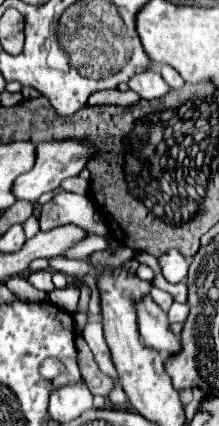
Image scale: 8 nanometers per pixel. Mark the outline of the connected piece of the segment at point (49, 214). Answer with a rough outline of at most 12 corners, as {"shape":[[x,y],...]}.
{"shape":[[62,191],[42,205],[40,231],[80,225],[108,233],[86,195]]}

